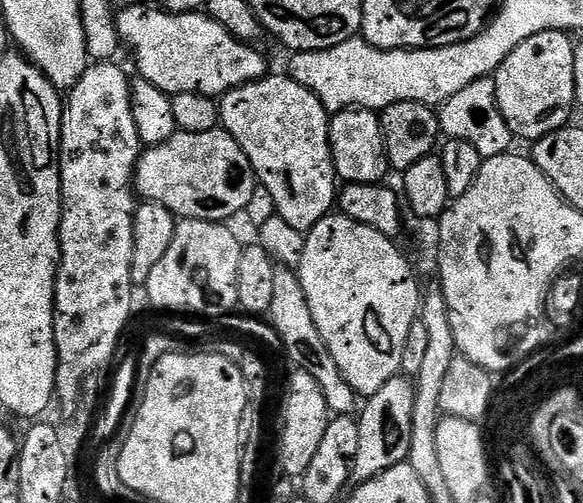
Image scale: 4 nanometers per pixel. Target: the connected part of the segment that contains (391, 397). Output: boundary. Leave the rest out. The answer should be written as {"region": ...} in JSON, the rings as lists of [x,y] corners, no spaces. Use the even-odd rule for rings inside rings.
{"region":[[[397,375],[382,383],[374,395],[363,402],[358,413],[358,455],[354,455],[352,481],[359,483],[382,475],[395,465],[407,462],[410,451],[410,423],[414,423],[416,386],[407,376]]]}

